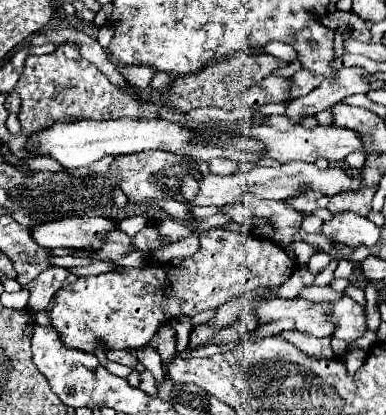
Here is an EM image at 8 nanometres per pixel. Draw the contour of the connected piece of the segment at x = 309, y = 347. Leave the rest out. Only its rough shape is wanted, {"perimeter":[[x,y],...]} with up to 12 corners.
{"perimeter":[[295,331],[281,337],[297,345],[307,355],[333,357],[331,337],[317,339]]}

